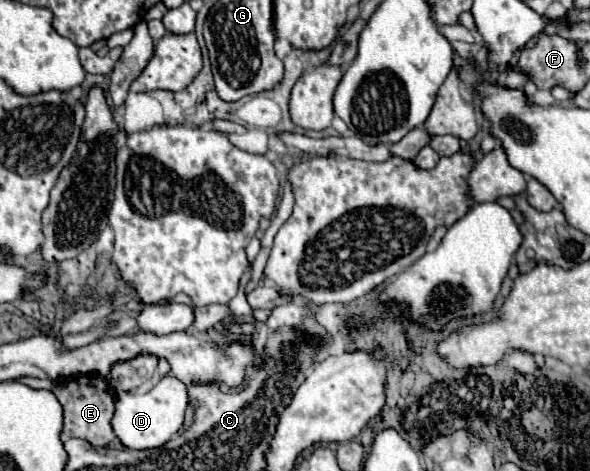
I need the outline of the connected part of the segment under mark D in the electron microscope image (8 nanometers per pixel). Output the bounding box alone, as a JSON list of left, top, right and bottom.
[113,374,187,450]

